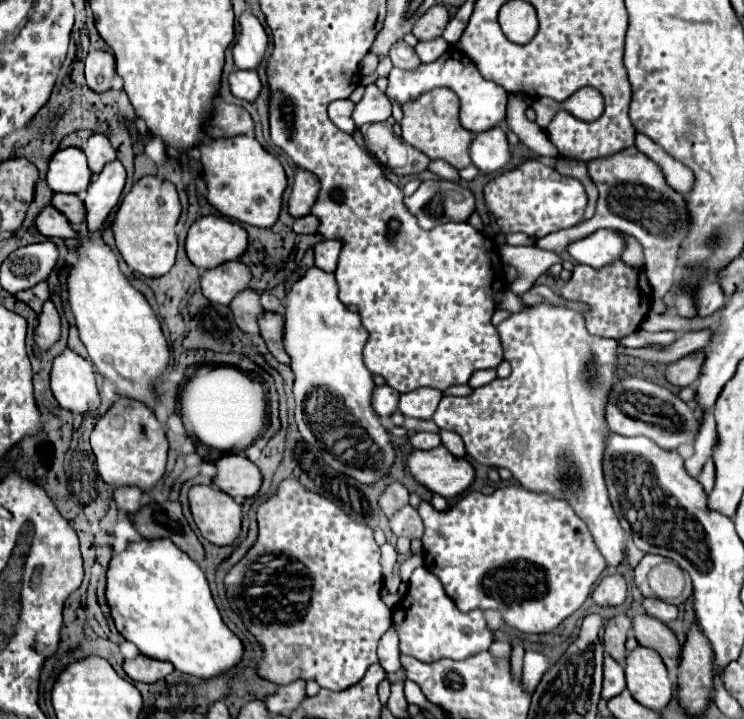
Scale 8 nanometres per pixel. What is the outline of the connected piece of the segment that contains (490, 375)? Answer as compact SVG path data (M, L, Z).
M492 368L492 370L478 370L478 372L473 373L468 385L473 389L480 388L480 386L492 382L494 378L496 378L496 368Z

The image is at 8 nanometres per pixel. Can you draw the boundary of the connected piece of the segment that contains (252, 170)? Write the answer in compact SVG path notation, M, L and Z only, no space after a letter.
M254 136L210 140L200 144L200 152L208 202L220 210L220 214L258 228L276 224L276 218L282 210L282 196L288 186L288 178L282 164L270 152L266 152Z

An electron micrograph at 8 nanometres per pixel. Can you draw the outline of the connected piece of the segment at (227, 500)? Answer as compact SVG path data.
M194 486L188 494L190 510L202 536L216 546L230 546L242 532L242 506L216 486Z

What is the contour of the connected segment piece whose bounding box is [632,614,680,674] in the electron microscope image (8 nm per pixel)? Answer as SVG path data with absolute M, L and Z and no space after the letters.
M648 614L634 616L632 626L634 626L634 634L636 634L636 640L640 642L640 646L654 648L662 656L668 672L674 674L680 664L680 642L678 642L676 634L664 622L656 620Z

